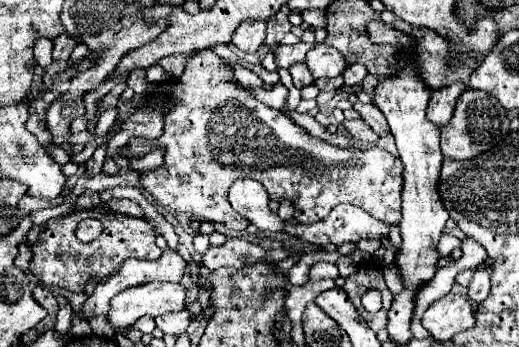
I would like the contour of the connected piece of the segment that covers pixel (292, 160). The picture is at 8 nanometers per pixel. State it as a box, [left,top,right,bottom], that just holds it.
[128,50,402,230]

